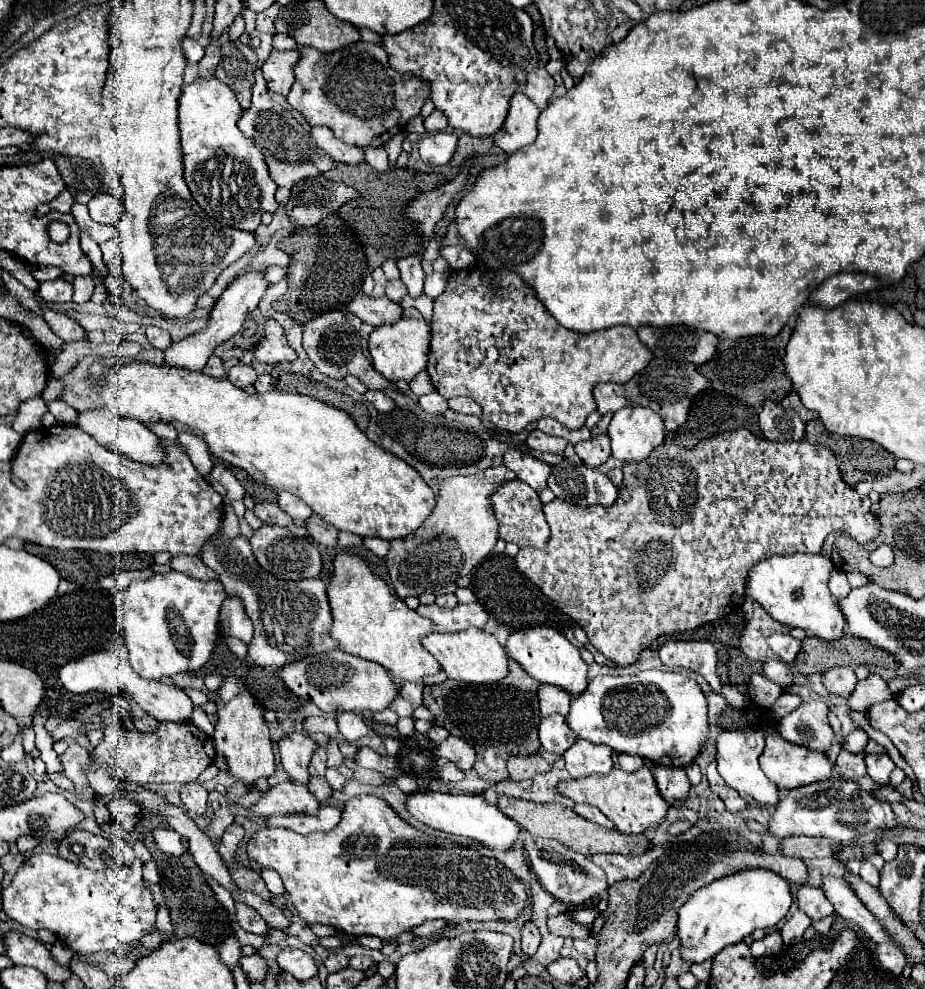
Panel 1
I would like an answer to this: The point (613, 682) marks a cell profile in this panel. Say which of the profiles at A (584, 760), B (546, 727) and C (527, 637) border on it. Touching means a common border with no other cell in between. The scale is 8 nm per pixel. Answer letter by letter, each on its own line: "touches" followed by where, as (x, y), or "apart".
A: touches (597, 743)
B: touches (570, 728)
C: touches (583, 691)

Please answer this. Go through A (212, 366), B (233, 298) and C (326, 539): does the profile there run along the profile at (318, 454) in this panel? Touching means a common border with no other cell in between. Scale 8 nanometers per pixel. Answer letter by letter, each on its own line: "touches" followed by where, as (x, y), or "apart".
A: touches (212, 376)
B: touches (182, 368)
C: touches (326, 521)

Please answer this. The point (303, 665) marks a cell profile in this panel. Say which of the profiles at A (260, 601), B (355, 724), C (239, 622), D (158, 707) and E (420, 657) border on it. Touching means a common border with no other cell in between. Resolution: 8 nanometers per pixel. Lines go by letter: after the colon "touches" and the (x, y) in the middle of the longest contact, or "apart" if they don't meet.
A: touches (307, 656)
B: touches (349, 710)
C: apart
D: apart
E: touches (371, 661)

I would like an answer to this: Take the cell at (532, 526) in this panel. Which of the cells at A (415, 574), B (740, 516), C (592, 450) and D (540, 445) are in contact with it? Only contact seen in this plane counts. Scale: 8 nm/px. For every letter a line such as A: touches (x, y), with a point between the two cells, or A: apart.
A: touches (493, 507)
B: touches (547, 535)
C: apart
D: apart

